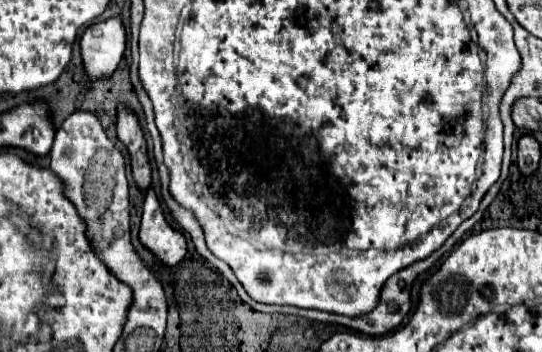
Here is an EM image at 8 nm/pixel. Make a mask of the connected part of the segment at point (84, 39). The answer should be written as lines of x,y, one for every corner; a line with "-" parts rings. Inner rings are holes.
120,17
90,25
80,37
80,55
88,79
110,79
122,61
124,47
126,35

